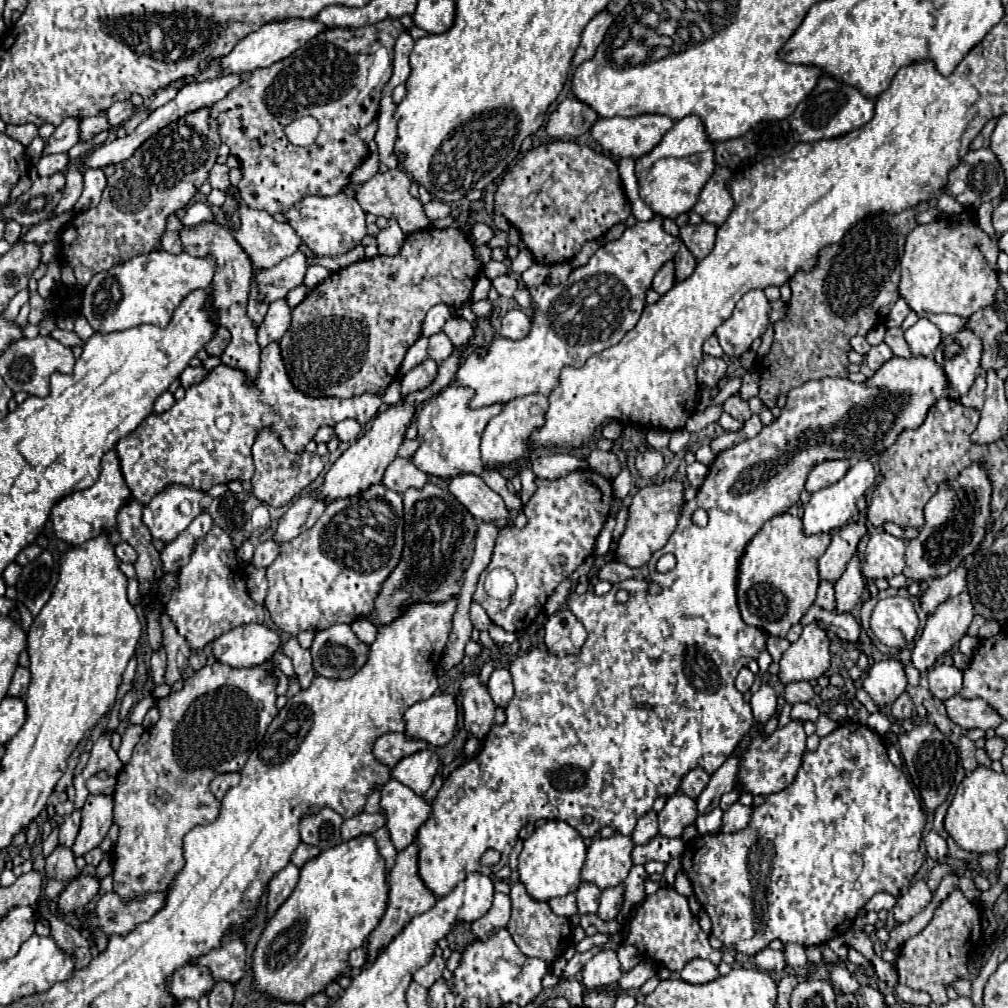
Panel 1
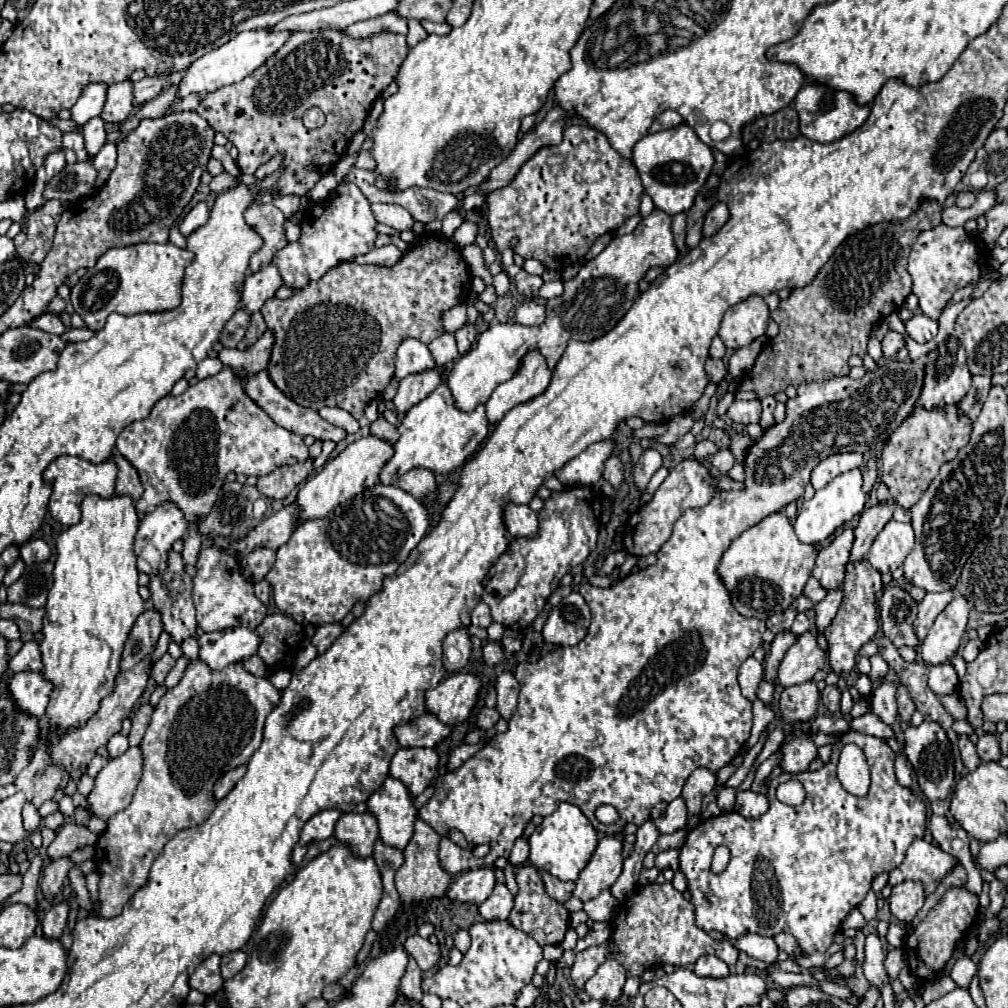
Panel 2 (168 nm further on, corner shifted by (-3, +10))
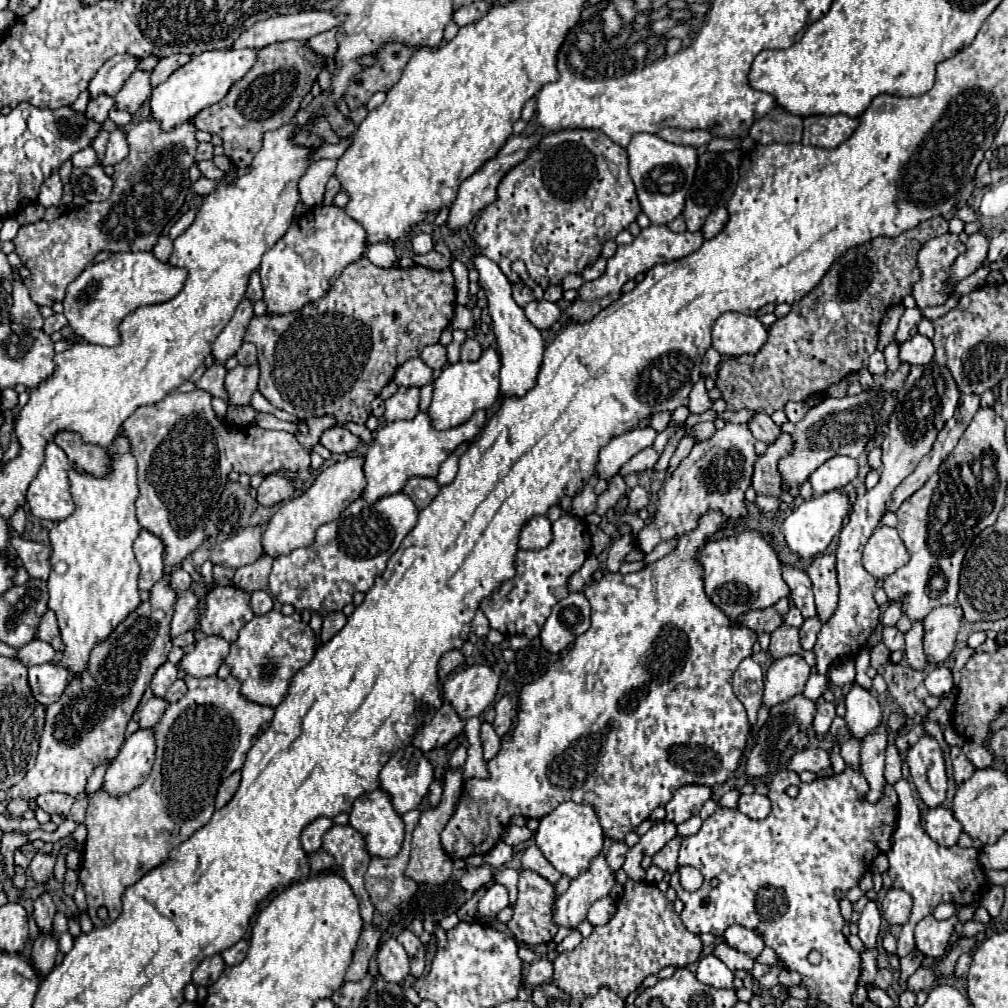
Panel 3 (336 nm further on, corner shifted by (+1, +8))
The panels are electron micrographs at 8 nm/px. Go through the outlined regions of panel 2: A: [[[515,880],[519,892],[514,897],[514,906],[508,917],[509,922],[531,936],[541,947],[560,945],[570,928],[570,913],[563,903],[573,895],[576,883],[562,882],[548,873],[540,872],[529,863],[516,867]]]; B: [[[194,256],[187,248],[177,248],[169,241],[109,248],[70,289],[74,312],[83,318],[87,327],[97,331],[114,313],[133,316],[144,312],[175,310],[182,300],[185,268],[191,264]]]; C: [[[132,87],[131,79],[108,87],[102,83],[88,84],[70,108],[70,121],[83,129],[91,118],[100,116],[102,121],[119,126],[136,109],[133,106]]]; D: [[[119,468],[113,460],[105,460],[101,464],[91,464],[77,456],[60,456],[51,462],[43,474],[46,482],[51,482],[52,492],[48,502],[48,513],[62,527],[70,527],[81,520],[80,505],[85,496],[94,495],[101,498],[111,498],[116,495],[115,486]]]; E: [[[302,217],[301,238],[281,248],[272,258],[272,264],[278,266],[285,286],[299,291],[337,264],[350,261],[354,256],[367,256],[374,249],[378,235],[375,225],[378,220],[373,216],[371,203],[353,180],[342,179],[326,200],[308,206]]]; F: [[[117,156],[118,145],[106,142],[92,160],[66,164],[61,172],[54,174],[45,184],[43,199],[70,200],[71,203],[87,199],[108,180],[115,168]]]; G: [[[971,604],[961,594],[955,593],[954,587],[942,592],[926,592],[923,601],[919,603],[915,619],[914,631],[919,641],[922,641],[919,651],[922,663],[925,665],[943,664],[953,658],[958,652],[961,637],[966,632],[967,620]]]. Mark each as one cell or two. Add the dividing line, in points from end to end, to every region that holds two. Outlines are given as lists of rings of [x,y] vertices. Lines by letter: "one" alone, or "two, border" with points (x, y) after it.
A: two, border (540, 872), (545, 892), (562, 903)
B: one
C: two, border (108, 87), (105, 90), (100, 115)
D: one
E: one
F: two, border (91, 160), (93, 169), (96, 172), (92, 185), (95, 191)
G: two, border (955, 593), (948, 604), (936, 616), (923, 640)

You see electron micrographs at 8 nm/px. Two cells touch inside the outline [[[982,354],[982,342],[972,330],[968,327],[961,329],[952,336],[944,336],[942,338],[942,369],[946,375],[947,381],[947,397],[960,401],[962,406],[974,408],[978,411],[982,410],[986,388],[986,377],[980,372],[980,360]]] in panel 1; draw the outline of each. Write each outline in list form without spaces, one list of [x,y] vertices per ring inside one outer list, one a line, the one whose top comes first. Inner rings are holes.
[[[968,327],[942,338],[942,369],[946,375],[947,397],[959,401],[980,373],[982,342]]]
[[[980,372],[970,390],[968,390],[965,396],[959,398],[962,406],[981,411],[985,400],[984,392],[986,385],[986,377],[983,372]]]

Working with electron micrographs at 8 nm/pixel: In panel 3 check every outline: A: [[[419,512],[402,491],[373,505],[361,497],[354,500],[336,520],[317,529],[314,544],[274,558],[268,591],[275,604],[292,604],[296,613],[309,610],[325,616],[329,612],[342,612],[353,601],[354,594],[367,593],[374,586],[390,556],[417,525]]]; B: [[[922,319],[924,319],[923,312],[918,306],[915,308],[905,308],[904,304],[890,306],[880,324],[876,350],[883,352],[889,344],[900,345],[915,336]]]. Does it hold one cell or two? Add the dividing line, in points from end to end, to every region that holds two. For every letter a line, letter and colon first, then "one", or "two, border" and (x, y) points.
A: one
B: two, border (906, 308), (898, 321), (895, 334), (896, 342)

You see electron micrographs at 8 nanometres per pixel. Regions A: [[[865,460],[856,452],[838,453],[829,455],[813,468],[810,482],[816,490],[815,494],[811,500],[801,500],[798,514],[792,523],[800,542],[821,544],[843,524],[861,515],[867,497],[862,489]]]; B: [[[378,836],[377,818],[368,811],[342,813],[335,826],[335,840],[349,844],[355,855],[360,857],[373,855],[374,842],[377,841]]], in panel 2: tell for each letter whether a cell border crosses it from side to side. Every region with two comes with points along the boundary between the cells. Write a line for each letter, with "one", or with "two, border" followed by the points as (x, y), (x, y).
A: two, border (862, 468), (854, 467), (840, 473), (816, 490)
B: one

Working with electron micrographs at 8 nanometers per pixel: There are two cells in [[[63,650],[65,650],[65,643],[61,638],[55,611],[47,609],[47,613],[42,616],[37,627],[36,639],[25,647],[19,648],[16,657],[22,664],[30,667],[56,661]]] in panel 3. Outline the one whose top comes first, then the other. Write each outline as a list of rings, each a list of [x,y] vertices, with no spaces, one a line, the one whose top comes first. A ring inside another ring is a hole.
[[[47,609],[47,613],[42,616],[39,627],[37,627],[36,639],[44,640],[53,646],[57,655],[61,655],[65,650],[65,643],[61,638],[61,632],[55,611]]]
[[[33,639],[25,647],[17,650],[16,657],[25,666],[36,666],[45,664],[46,662],[54,662],[57,660],[58,655],[53,646],[44,640]]]

